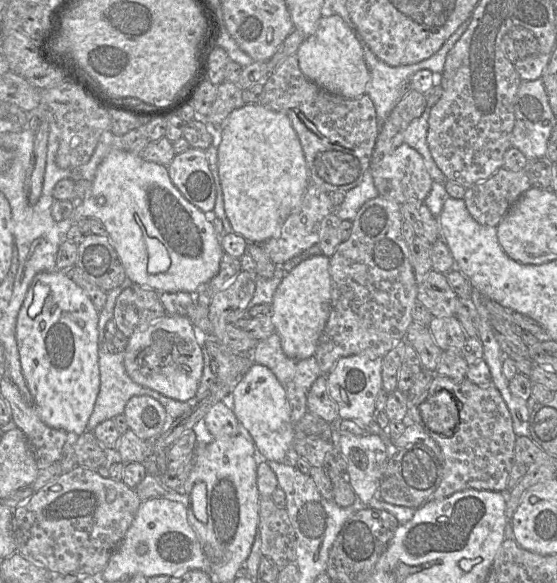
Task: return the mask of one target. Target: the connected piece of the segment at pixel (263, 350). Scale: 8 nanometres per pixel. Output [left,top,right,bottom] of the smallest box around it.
[253,333,320,390]

